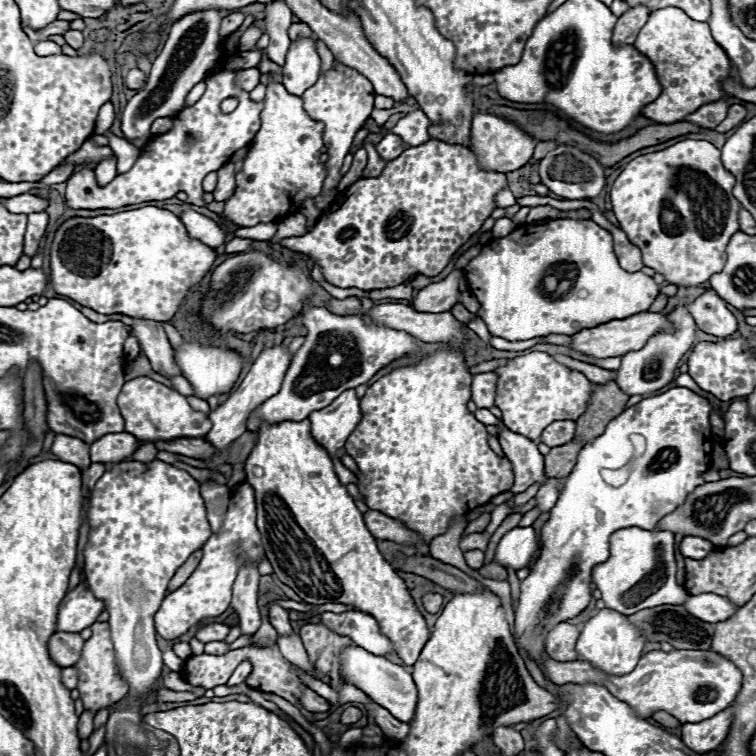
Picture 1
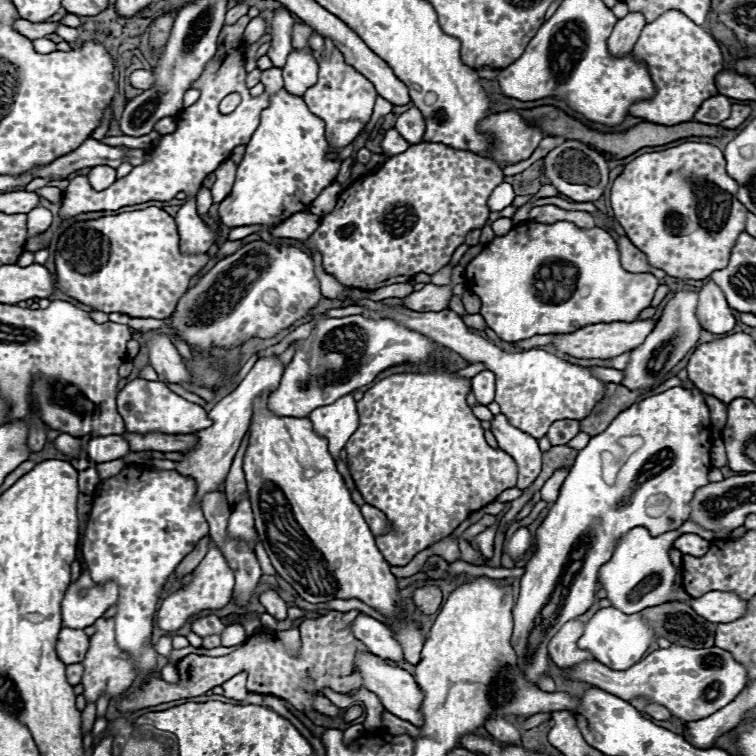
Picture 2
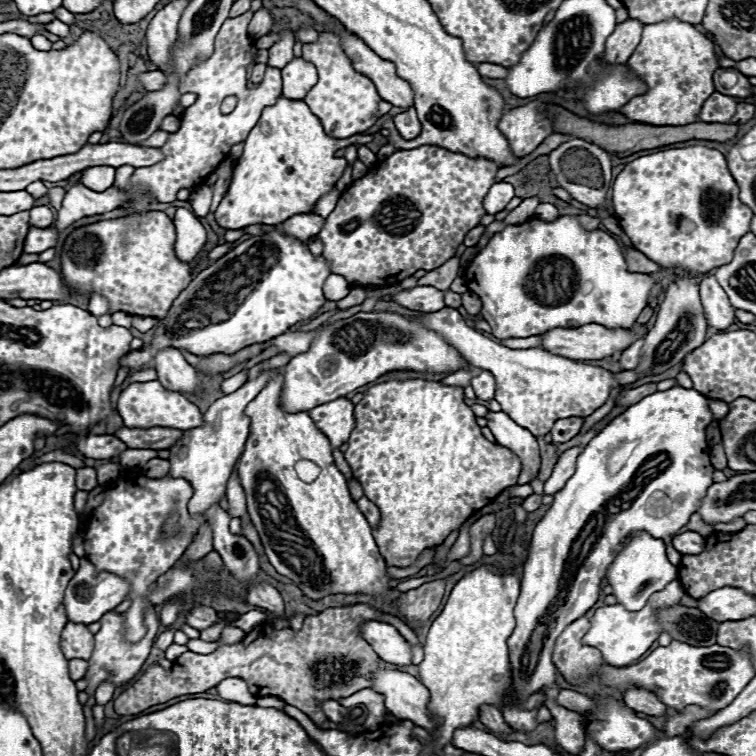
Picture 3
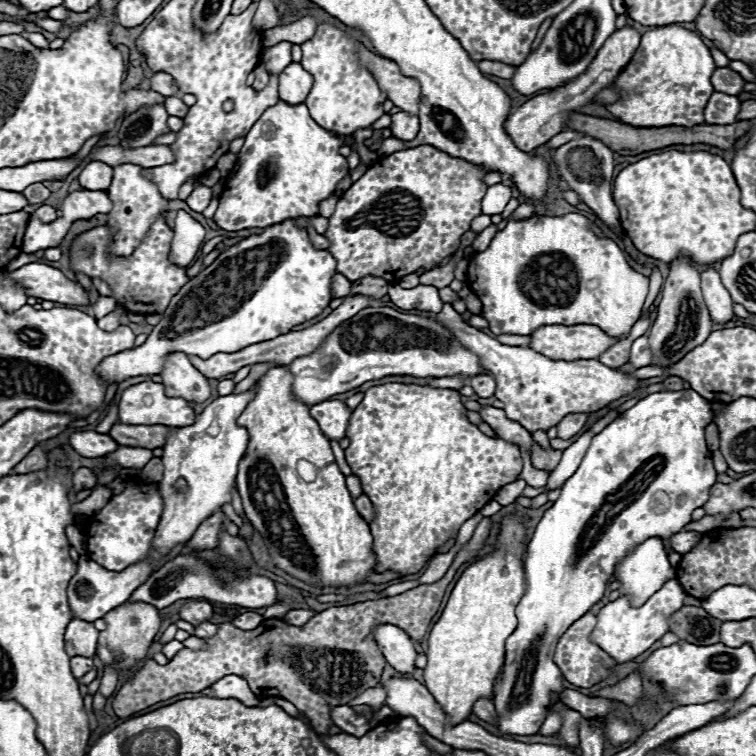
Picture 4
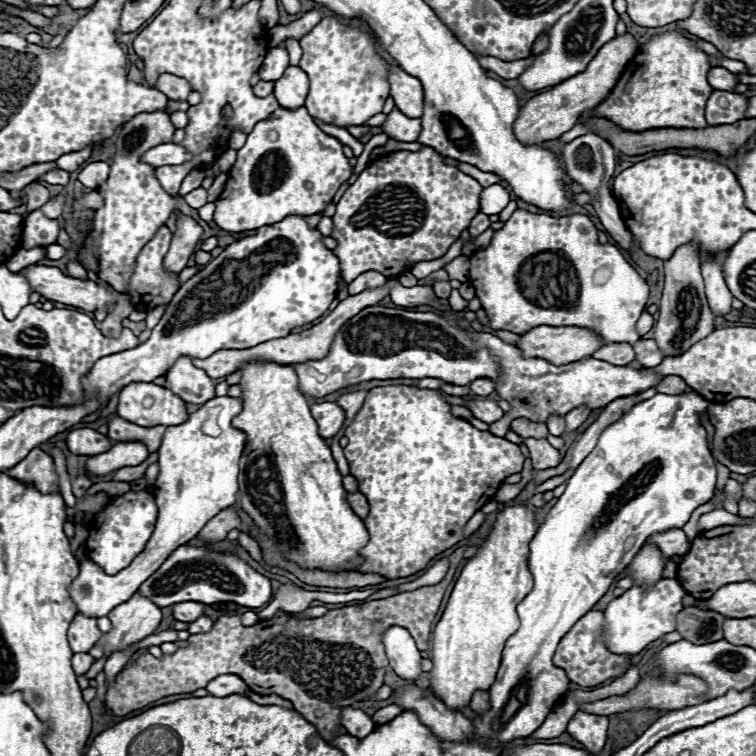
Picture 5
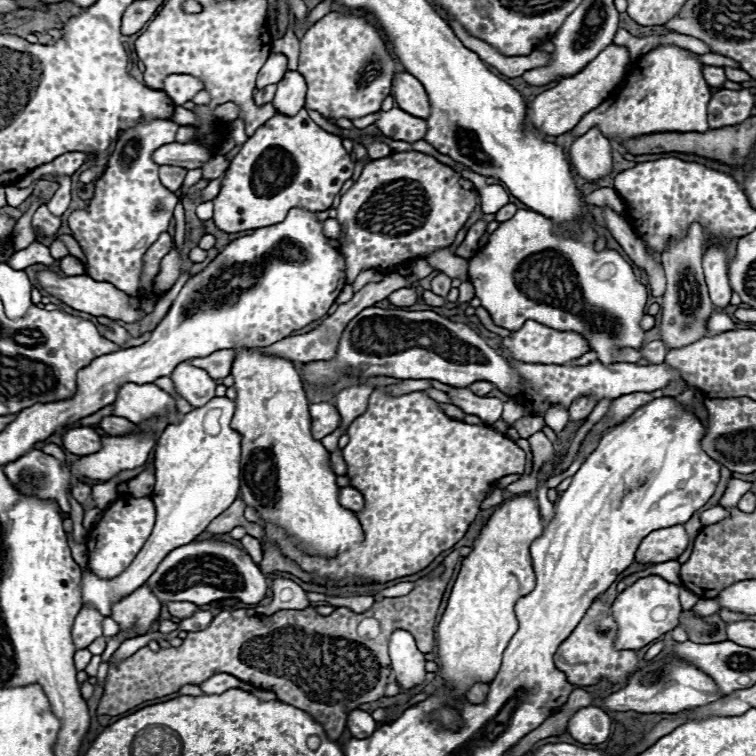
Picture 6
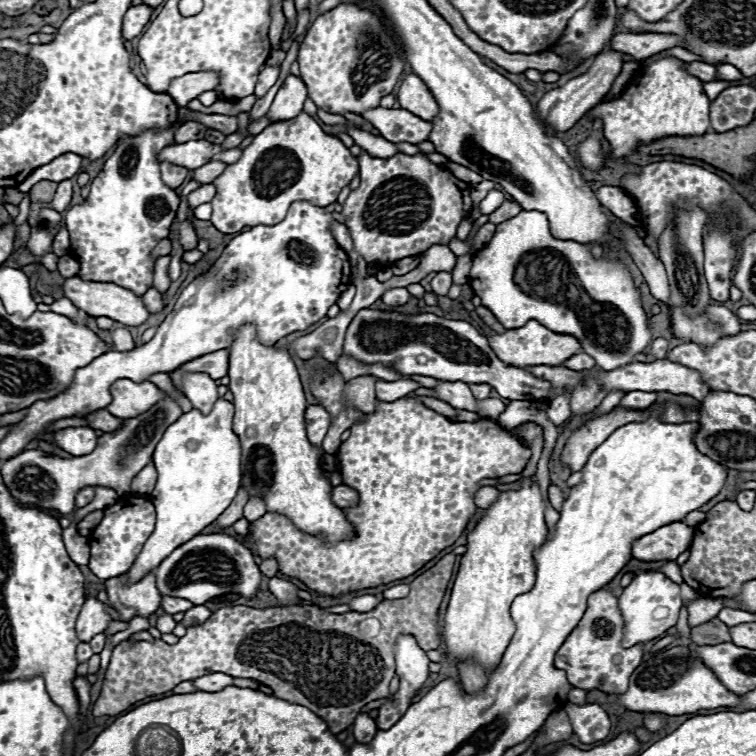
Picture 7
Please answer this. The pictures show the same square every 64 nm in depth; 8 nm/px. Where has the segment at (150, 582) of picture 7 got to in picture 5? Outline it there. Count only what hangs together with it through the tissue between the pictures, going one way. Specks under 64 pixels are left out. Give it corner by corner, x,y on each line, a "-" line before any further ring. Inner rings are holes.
134,594
130,600
116,606
108,614
108,620
112,622
112,630
102,634
100,646
106,656
112,656
114,652
122,652
154,634
162,614
154,602

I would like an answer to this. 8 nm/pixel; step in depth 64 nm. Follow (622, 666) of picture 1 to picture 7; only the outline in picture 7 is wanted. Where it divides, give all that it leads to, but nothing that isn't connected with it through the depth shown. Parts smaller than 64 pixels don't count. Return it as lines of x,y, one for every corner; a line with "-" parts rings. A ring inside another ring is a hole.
640,570
630,586
624,588
624,592
618,596
618,610
624,618
624,638
622,646
636,646
646,644
654,638
660,638
666,630
676,626
678,612
682,608
680,600
680,586
668,580
660,572
648,572

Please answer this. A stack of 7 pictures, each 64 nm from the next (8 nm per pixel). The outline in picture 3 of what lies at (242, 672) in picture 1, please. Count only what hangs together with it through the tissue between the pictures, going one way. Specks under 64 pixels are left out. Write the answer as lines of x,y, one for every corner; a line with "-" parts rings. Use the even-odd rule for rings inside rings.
222,680
218,686
216,686
218,694
224,698
224,700
230,700
230,702
240,702
240,704
256,704
256,696
248,692
248,686
244,680

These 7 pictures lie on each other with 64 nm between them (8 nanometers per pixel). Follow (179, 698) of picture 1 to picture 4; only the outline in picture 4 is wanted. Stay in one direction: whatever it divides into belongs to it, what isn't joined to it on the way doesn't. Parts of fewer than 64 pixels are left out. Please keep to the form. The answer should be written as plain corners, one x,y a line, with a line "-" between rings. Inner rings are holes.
490,518
480,520
472,540
458,552
446,576
434,584
422,584
418,588
384,600
332,606
312,616
300,628
290,626
284,620
266,620
258,628
248,632
234,628
230,622
224,622
220,624
218,634
206,640
208,650
184,648
166,666
160,666
154,660
144,660
140,672
136,672
134,678
130,678
118,690
118,694
114,694
112,708
118,716
132,716
144,710
146,706
168,700
176,694
202,692
220,678
236,674
250,684
250,690
256,696
278,696
292,702
312,722
318,734
328,734
328,728
332,726
332,718
328,714
330,708
348,704
352,698
356,698
368,688
378,686
380,682
386,660
376,648
370,630
376,624
396,624
406,632
412,632
414,640
422,642
424,634
430,628
430,620
440,608
448,582
462,564
472,562
478,556
480,548
488,538
490,526

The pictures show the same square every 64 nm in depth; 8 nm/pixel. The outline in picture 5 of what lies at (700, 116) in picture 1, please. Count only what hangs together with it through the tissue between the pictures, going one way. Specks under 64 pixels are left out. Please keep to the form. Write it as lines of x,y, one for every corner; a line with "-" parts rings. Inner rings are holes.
714,90
708,104
706,104
708,124
720,126
724,122
738,122
740,118
744,118
746,102
748,102
748,98
744,98
742,94

